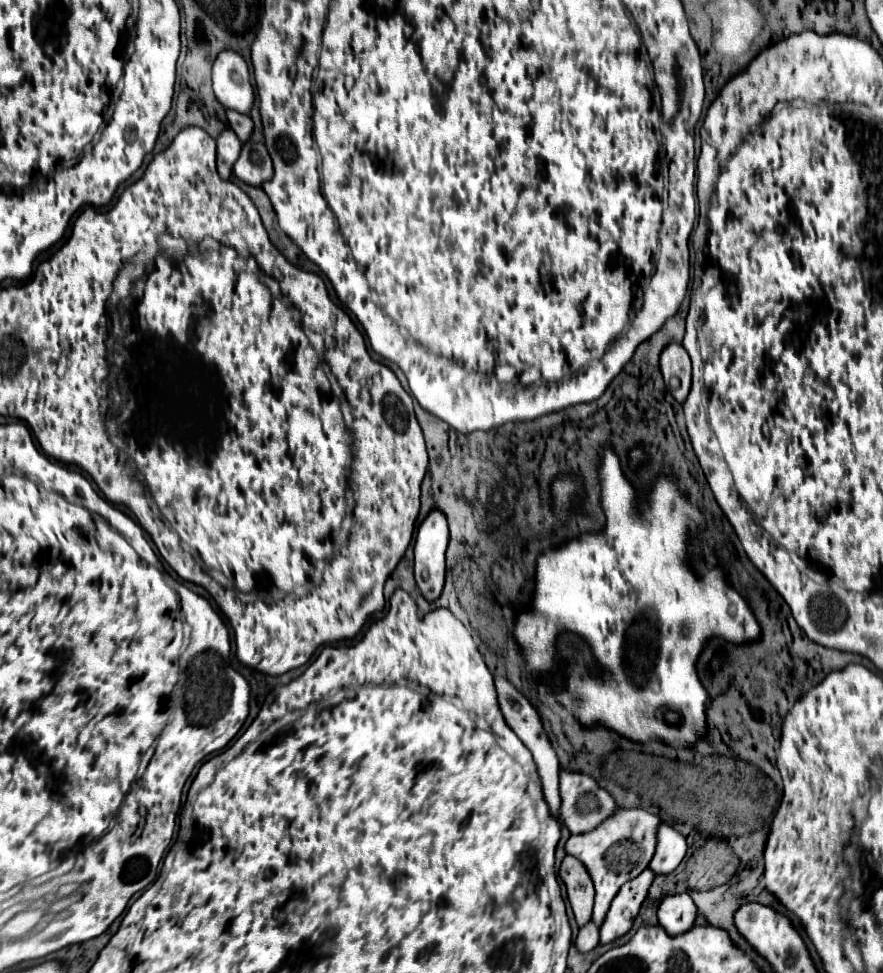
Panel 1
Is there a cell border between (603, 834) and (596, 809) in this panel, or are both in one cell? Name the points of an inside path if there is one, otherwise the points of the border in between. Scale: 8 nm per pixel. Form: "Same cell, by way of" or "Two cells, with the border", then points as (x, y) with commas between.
Two cells, with the border (572, 834), (592, 831), (592, 829), (601, 825), (602, 821), (611, 817), (614, 811), (616, 811), (617, 806)

